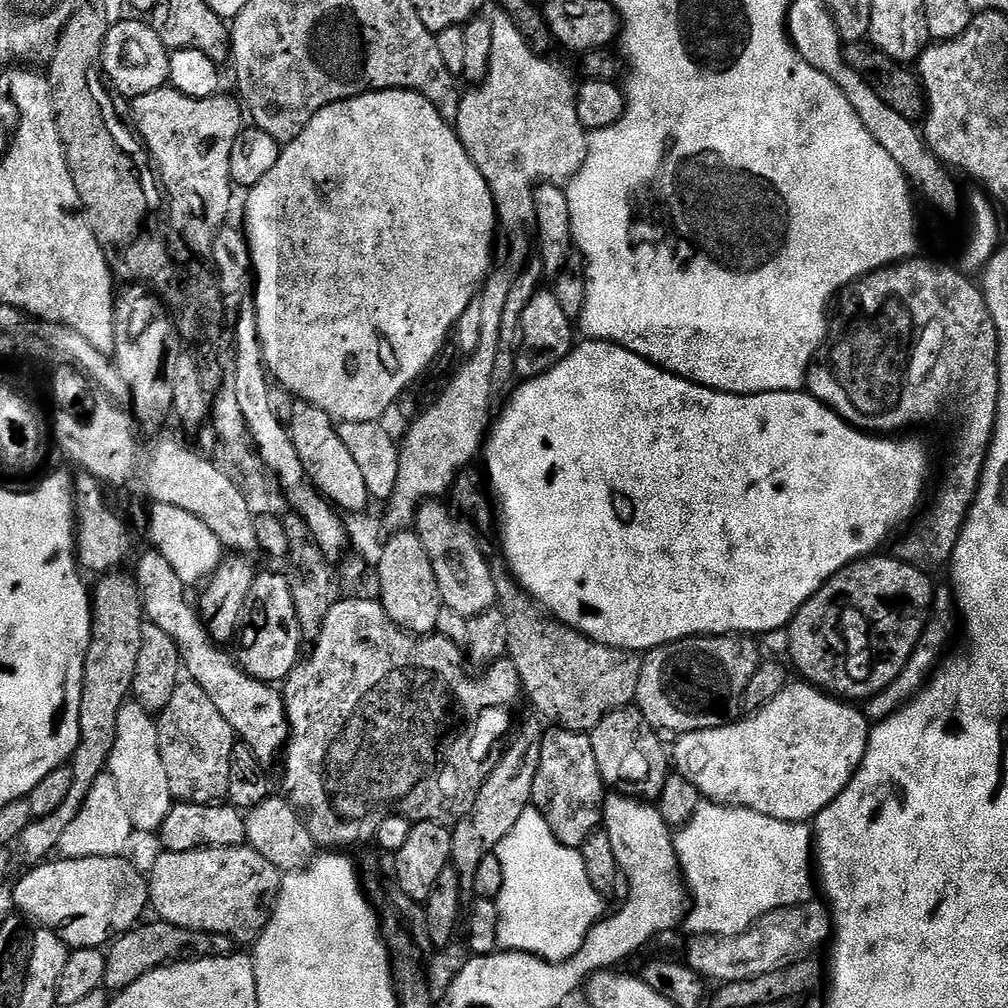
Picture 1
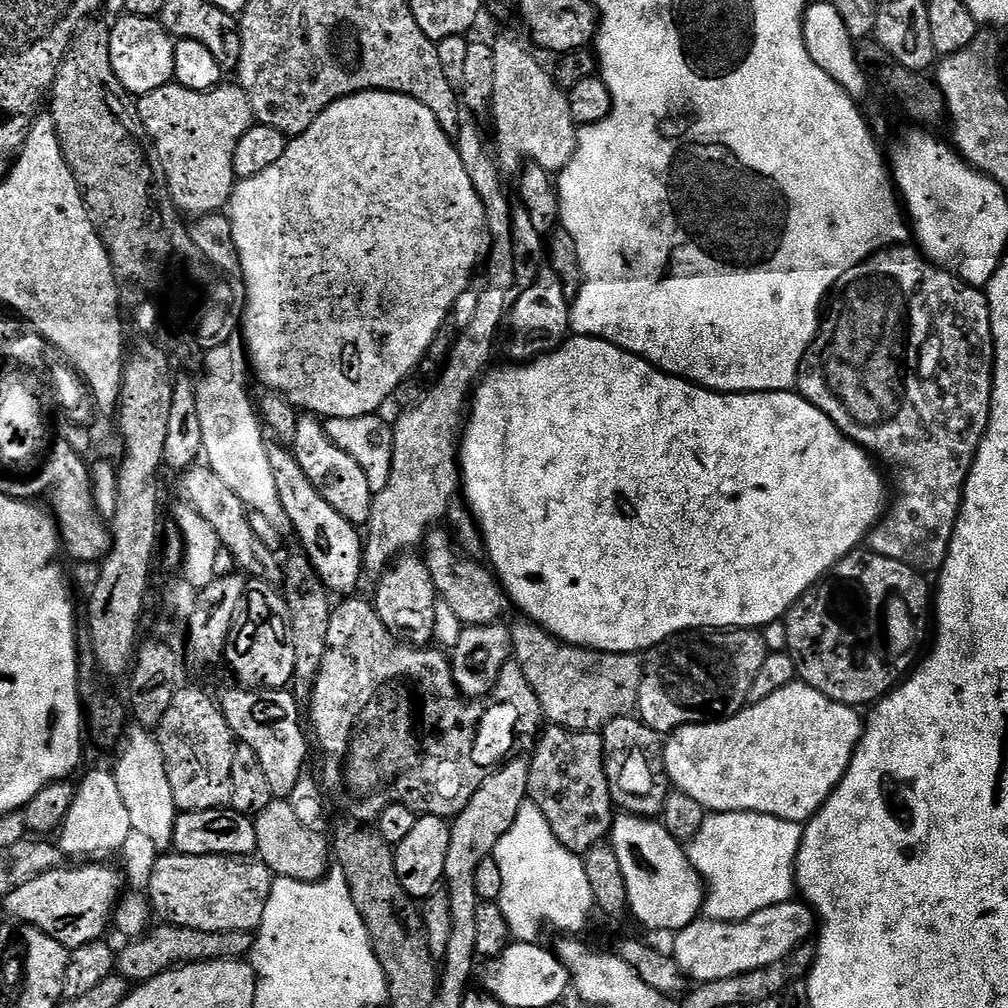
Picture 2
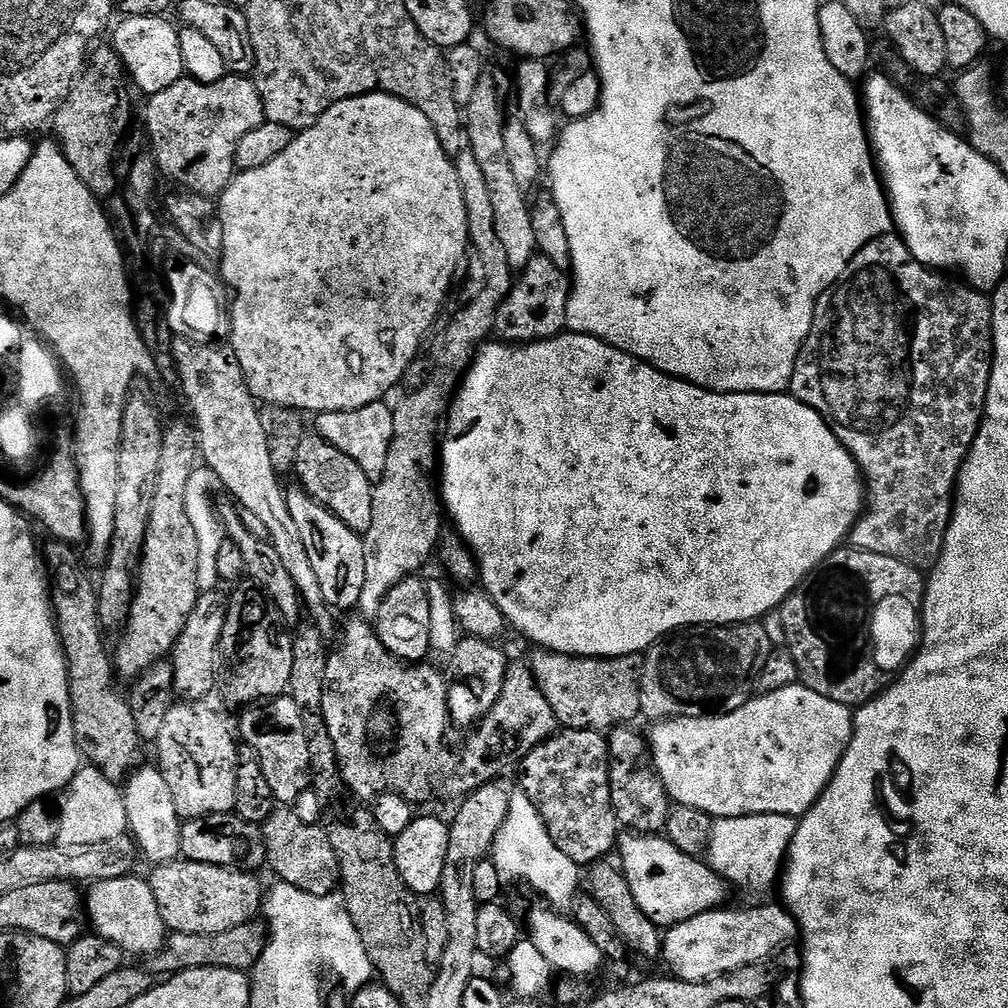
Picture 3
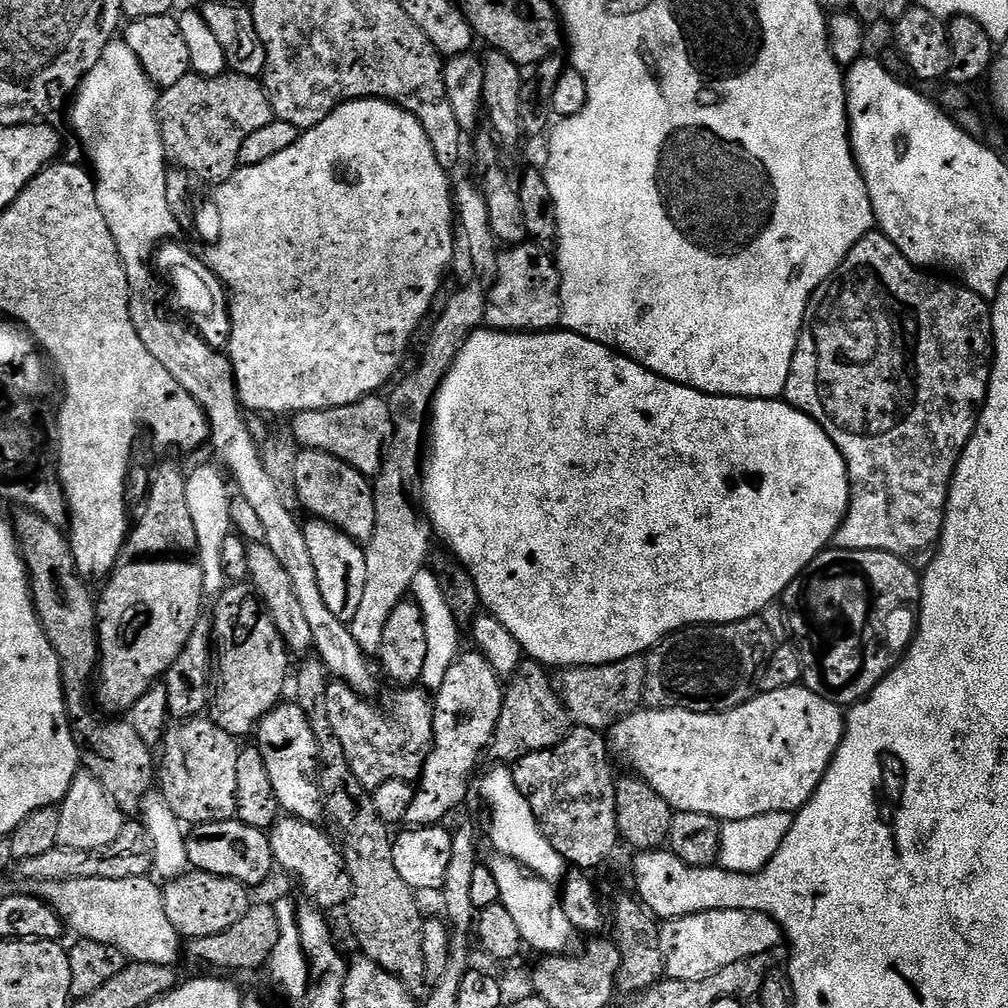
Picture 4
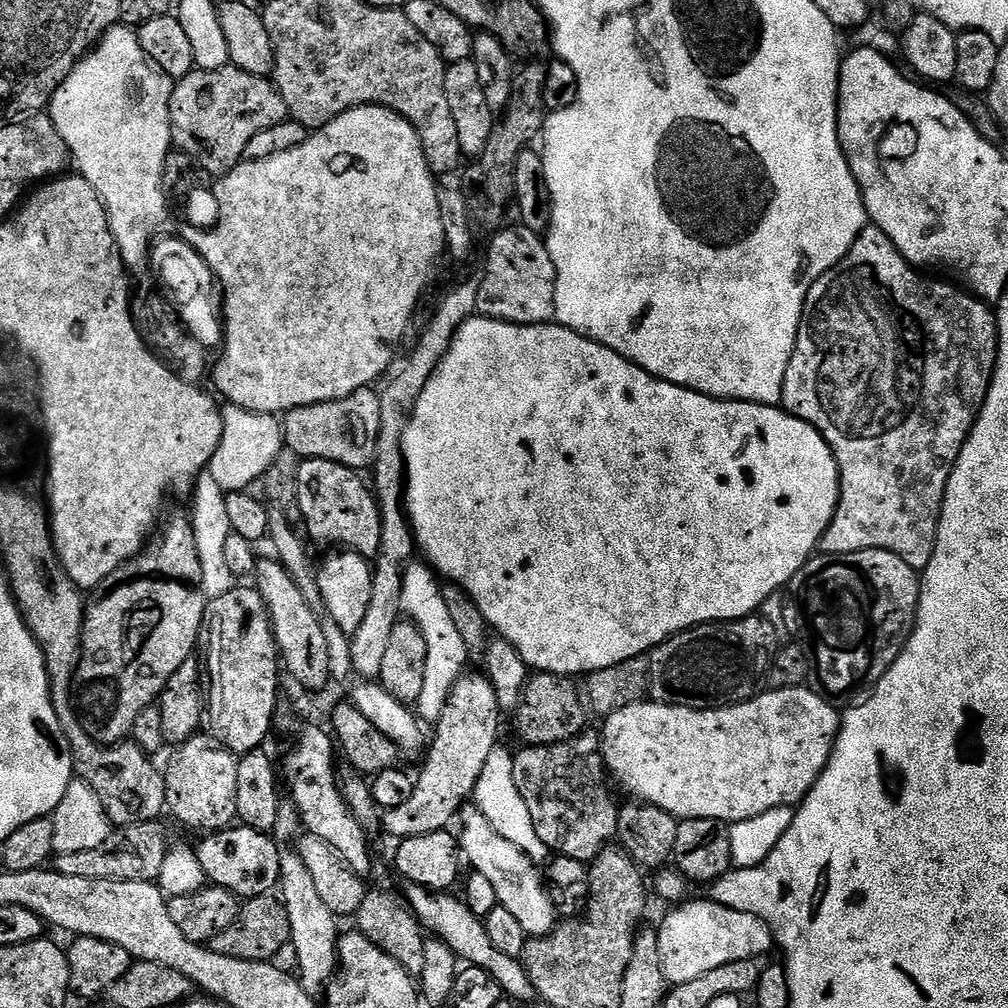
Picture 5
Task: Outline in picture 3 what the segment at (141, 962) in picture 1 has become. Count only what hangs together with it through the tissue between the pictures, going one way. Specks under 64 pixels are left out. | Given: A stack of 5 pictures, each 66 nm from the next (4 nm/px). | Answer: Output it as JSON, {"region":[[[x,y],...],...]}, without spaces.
{"region":[[[259,919],[248,924],[235,926],[218,934],[188,934],[173,932],[165,939],[159,952],[147,957],[146,967],[153,974],[175,974],[185,968],[225,968],[251,973],[252,968],[262,958],[268,945],[268,925]]]}

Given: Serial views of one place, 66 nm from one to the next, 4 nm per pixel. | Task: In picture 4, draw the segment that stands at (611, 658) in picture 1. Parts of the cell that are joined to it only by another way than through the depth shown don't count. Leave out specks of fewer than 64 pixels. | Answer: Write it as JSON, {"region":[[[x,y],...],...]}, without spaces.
{"region":[[[643,655],[615,660],[609,664],[591,664],[585,668],[566,668],[559,673],[558,691],[569,716],[579,727],[611,730],[619,720],[644,704],[647,659]]]}

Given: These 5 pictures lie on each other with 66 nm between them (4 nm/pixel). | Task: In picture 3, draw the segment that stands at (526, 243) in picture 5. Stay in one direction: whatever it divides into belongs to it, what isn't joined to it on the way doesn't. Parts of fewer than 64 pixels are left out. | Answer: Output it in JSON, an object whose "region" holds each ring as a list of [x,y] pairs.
{"region":[[[536,254],[527,266],[515,277],[512,288],[509,290],[505,300],[501,302],[497,311],[495,324],[495,335],[501,341],[517,346],[521,344],[533,344],[535,340],[549,340],[551,336],[559,336],[568,327],[566,310],[568,309],[568,298],[570,295],[570,280],[565,272],[558,270],[550,258]]]}

